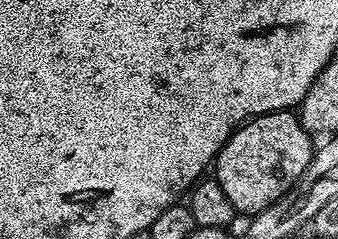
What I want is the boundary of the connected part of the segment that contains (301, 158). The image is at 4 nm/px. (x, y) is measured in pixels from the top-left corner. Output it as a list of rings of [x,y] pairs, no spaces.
[[[294,112],[262,113],[260,117],[252,117],[250,121],[240,125],[221,147],[218,157],[213,162],[213,179],[221,187],[221,191],[225,191],[229,203],[233,203],[236,214],[254,215],[264,211],[294,187],[295,181],[307,170],[311,162],[311,141],[312,134],[305,131]]]

